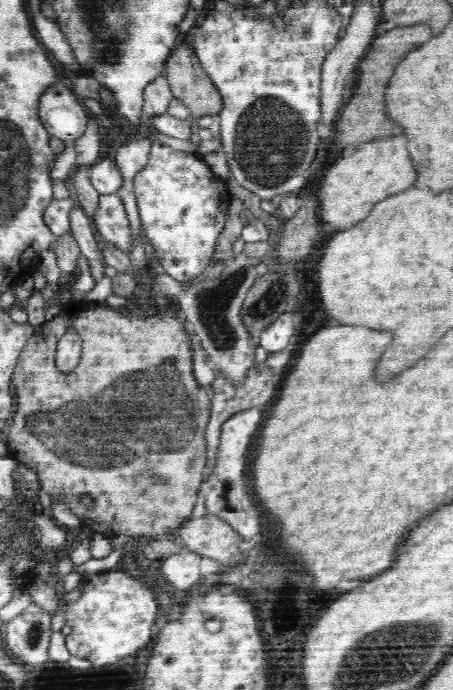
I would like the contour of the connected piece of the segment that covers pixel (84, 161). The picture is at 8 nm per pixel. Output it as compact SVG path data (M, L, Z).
M89 113L88 115L89 120L86 125L86 130L84 134L77 138L74 141L75 150L76 150L76 159L75 163L73 164L69 175L64 180L66 188L69 190L71 195L75 194L76 187L72 182L72 178L76 175L76 170L80 168L80 166L89 166L89 164L95 163L97 160L100 159L100 120Z

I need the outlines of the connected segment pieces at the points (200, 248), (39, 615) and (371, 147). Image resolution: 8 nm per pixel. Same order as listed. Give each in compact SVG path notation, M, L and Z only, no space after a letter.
M158 140L151 144L149 153L146 166L134 176L132 186L144 239L158 258L160 273L180 282L190 281L212 262L234 198L224 178L212 172L199 154L172 149Z
M31 602L25 610L6 623L6 644L16 659L26 666L49 661L52 615Z
M406 136L378 137L358 146L352 155L332 163L317 192L321 221L332 224L336 230L344 230L368 216L368 212L374 208L372 202L380 202L384 196L392 196L392 192L400 192L400 188L412 186L418 174L406 148Z

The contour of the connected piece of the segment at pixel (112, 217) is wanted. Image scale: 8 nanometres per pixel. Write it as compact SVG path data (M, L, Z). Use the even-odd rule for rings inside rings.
M117 193L100 194L95 221L102 238L117 246L126 255L132 251L132 245L136 244L133 241L133 228L123 200Z

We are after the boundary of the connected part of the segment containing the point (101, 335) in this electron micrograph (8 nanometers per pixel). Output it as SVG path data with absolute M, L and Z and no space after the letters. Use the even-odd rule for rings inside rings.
M82 299L78 302L71 300L64 304L59 314L51 320L46 320L42 324L41 331L36 336L32 336L31 340L28 340L28 345L24 348L12 376L12 383L16 385L14 392L18 396L18 410L13 417L12 426L8 430L7 448L10 448L10 454L14 454L14 458L18 462L26 464L28 468L32 468L38 474L37 479L44 492L48 493L53 500L59 500L68 507L74 524L90 527L91 530L100 532L100 534L109 538L124 534L137 537L144 536L151 539L164 537L166 531L177 530L184 524L184 520L189 518L196 499L204 487L205 466L207 463L205 430L210 418L211 394L195 379L192 358L193 350L191 350L192 341L190 341L187 327L186 319L175 316L170 311L143 315L135 311L118 310L117 308L105 306L104 303L94 304ZM68 329L74 329L78 333L83 341L83 347L77 367L71 373L64 374L60 373L56 368L54 357L56 356L58 341ZM128 406L138 406L138 408L130 412ZM64 452L66 452L68 460L76 462L76 464L66 462L62 458ZM84 496L91 498L95 502L93 507L88 509L86 505L80 503Z

